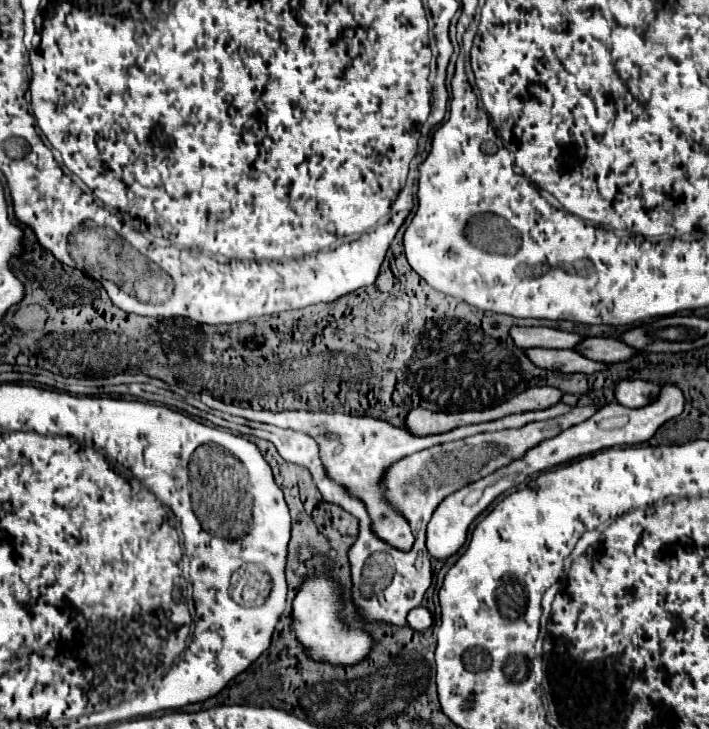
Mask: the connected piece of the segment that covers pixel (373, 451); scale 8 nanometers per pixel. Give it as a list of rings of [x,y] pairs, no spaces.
[[[556,404],[554,408],[546,408],[546,410],[536,410],[536,412],[516,412],[516,414],[508,414],[500,420],[492,420],[492,422],[482,422],[482,424],[472,424],[472,426],[462,426],[462,428],[454,428],[450,432],[442,432],[442,434],[430,434],[430,436],[412,436],[408,434],[406,428],[396,428],[384,420],[376,420],[370,416],[350,416],[350,414],[340,414],[340,412],[304,412],[304,410],[294,410],[294,412],[254,412],[254,410],[244,410],[244,408],[234,408],[234,406],[224,406],[224,412],[230,412],[234,416],[242,416],[246,420],[256,420],[256,422],[266,422],[266,424],[274,424],[280,428],[292,428],[292,430],[302,430],[308,436],[312,436],[318,442],[320,448],[320,460],[324,464],[324,470],[328,472],[328,478],[336,484],[340,484],[352,498],[358,498],[364,502],[364,506],[368,508],[368,516],[372,522],[372,532],[376,532],[376,536],[380,536],[380,540],[386,540],[386,544],[392,544],[394,548],[400,548],[402,552],[408,552],[414,544],[414,534],[408,528],[408,522],[394,512],[388,504],[384,504],[384,500],[380,498],[380,478],[384,474],[384,470],[388,466],[392,466],[396,460],[436,446],[436,444],[444,444],[450,440],[462,440],[466,436],[474,436],[478,432],[492,432],[492,430],[504,430],[504,428],[520,428],[528,422],[536,422],[536,420],[548,420],[548,418],[556,418],[560,414],[566,414],[570,410],[570,406],[566,404]]]

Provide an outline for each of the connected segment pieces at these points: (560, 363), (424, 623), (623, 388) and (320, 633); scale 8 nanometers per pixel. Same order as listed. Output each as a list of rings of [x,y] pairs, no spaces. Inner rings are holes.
[[[524,348],[524,354],[532,360],[532,364],[546,368],[546,370],[592,374],[592,372],[606,368],[604,364],[592,362],[574,350],[546,350],[546,348],[530,348],[528,350],[528,348]]]
[[[418,606],[412,612],[408,612],[408,620],[406,622],[408,622],[408,628],[412,628],[414,632],[422,632],[422,630],[432,626],[432,614],[424,606]]]
[[[620,380],[614,388],[614,398],[626,408],[640,408],[658,396],[658,386],[644,380]]]
[[[310,576],[294,598],[292,630],[296,632],[298,640],[308,648],[306,652],[314,660],[350,666],[350,664],[356,664],[368,656],[368,652],[372,648],[372,638],[362,628],[358,628],[358,630],[344,628],[344,624],[338,620],[338,610],[342,608],[338,594],[340,594],[340,584],[332,576],[328,576],[328,578],[326,576],[322,576],[322,578]]]

